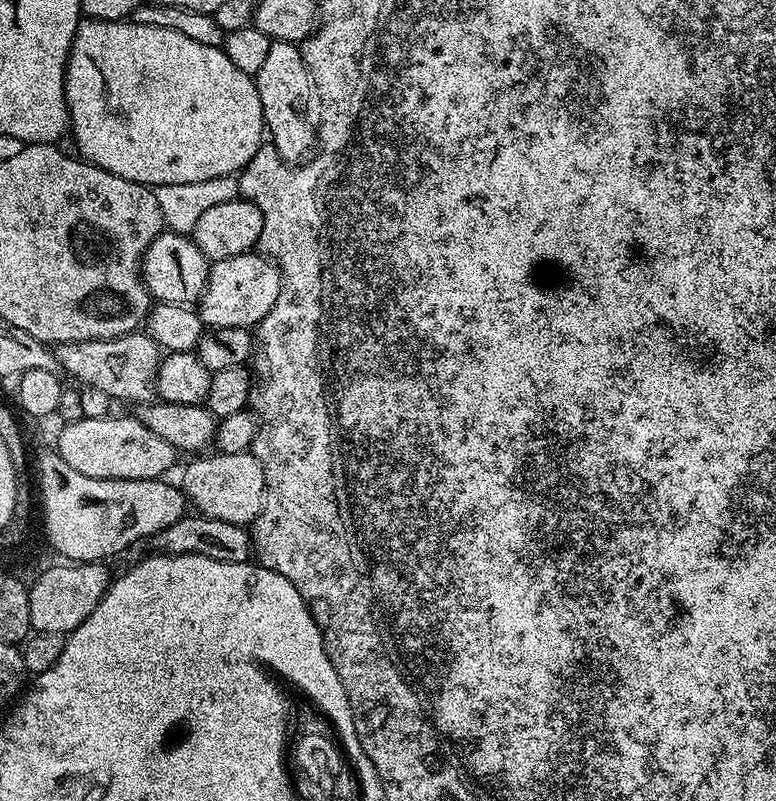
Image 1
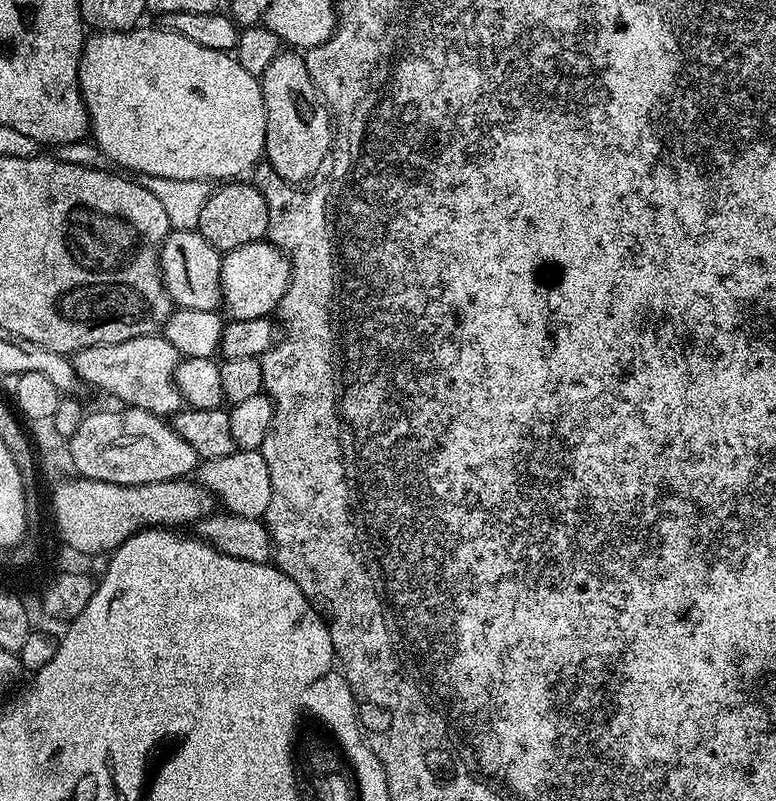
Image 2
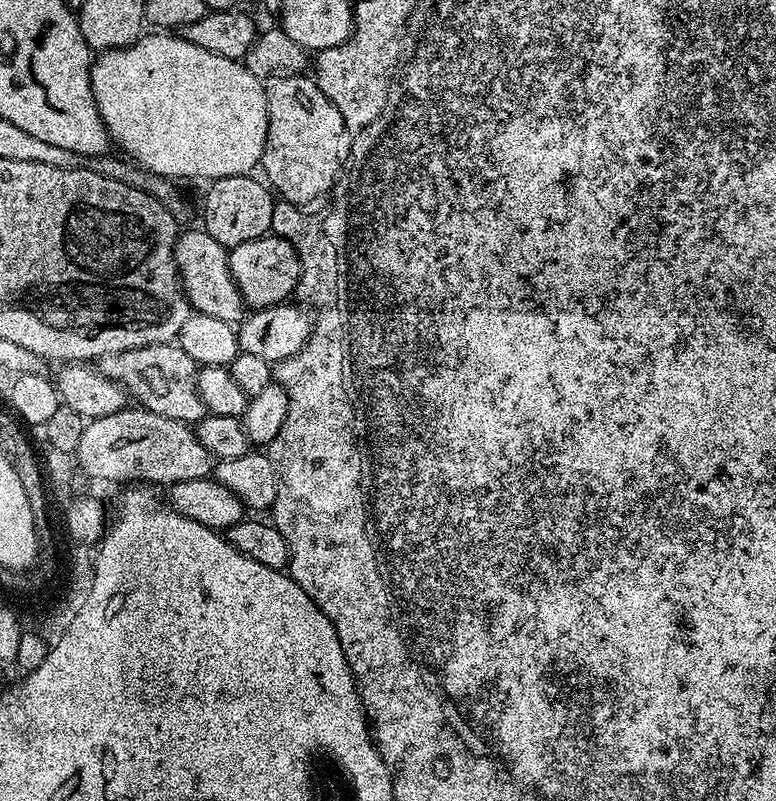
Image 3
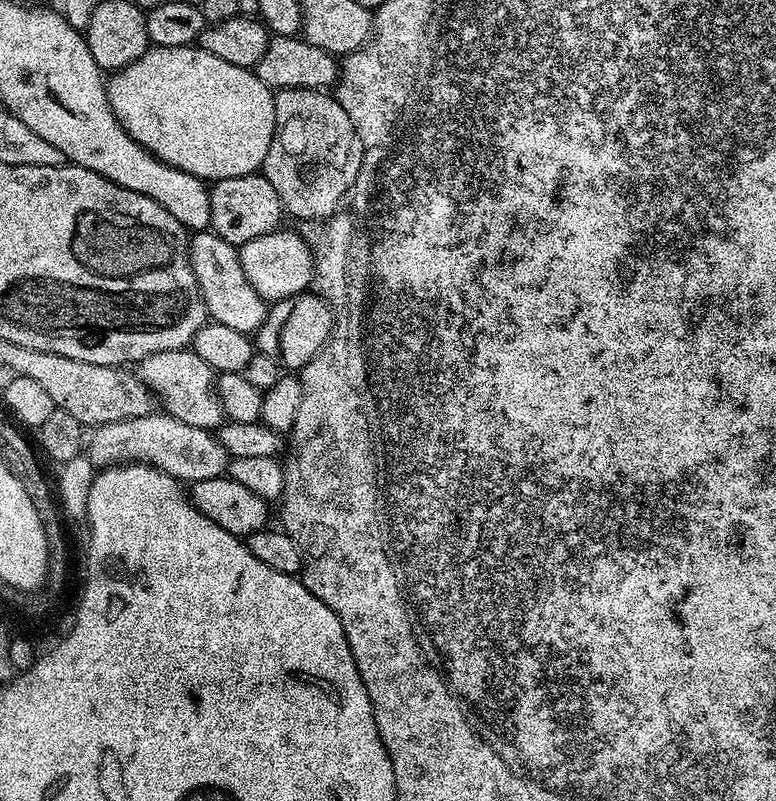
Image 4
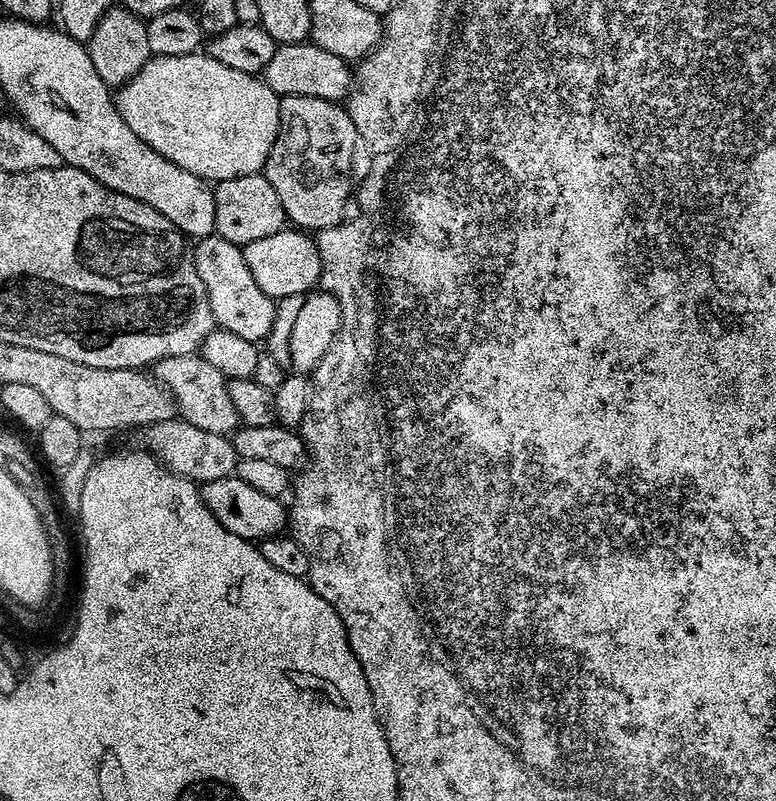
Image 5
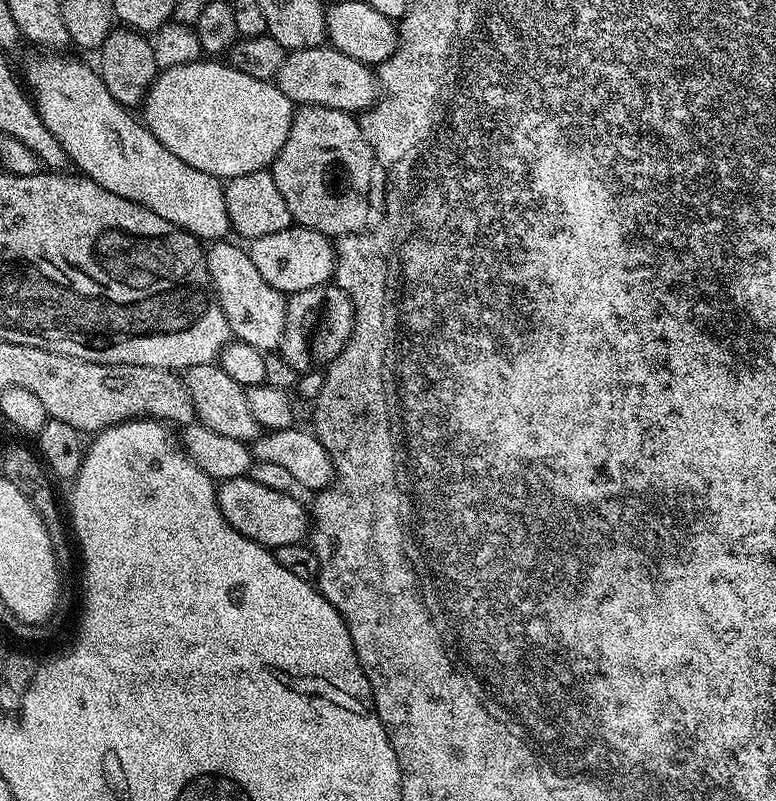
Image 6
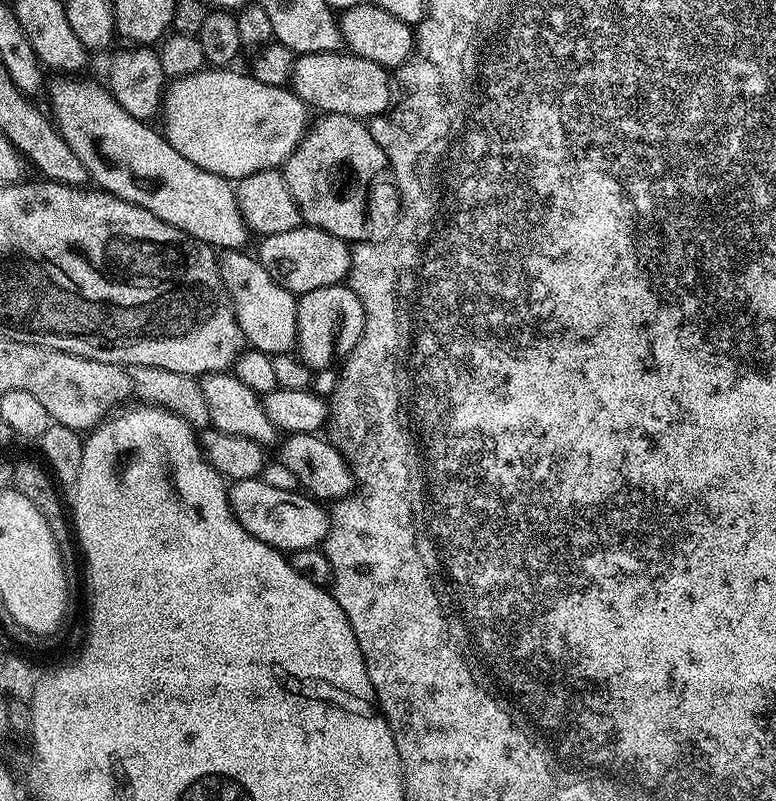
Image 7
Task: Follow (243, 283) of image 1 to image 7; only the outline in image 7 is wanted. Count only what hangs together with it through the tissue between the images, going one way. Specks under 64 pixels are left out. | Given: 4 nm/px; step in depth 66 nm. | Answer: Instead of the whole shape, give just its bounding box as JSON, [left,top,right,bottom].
[259,226,352,294]

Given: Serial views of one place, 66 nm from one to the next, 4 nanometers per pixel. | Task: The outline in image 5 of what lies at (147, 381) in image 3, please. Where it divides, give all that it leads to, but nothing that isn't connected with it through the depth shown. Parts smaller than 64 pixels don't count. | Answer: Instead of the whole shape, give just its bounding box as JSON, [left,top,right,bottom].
[150,355,241,437]

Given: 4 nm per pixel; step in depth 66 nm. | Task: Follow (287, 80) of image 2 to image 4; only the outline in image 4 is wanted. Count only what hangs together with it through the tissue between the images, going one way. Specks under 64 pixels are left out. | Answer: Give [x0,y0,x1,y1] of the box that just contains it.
[262,88,354,222]

